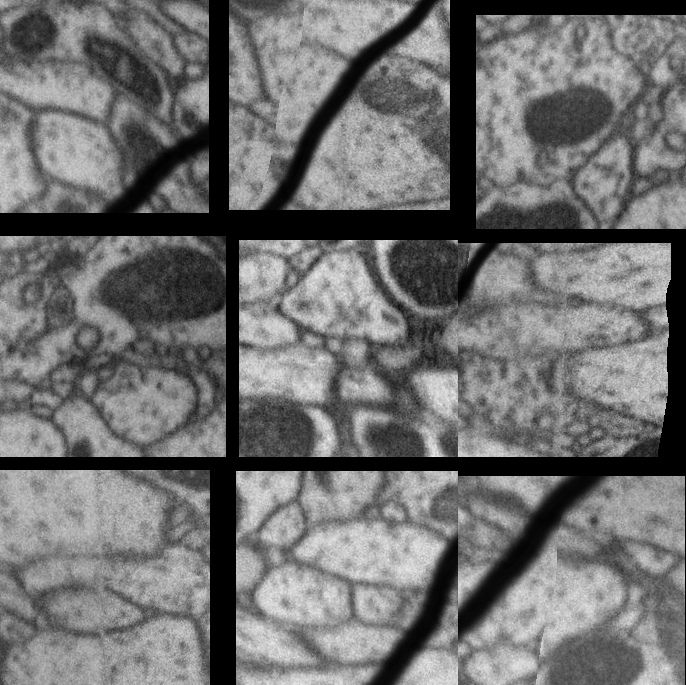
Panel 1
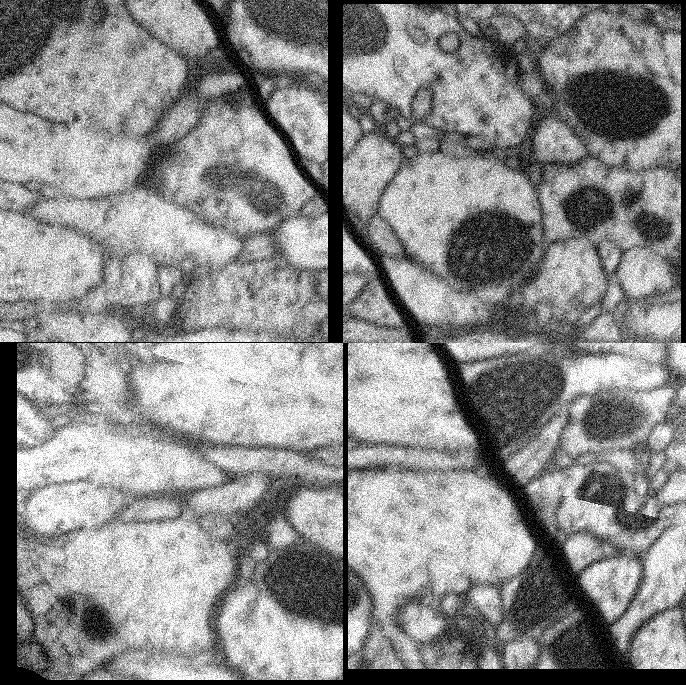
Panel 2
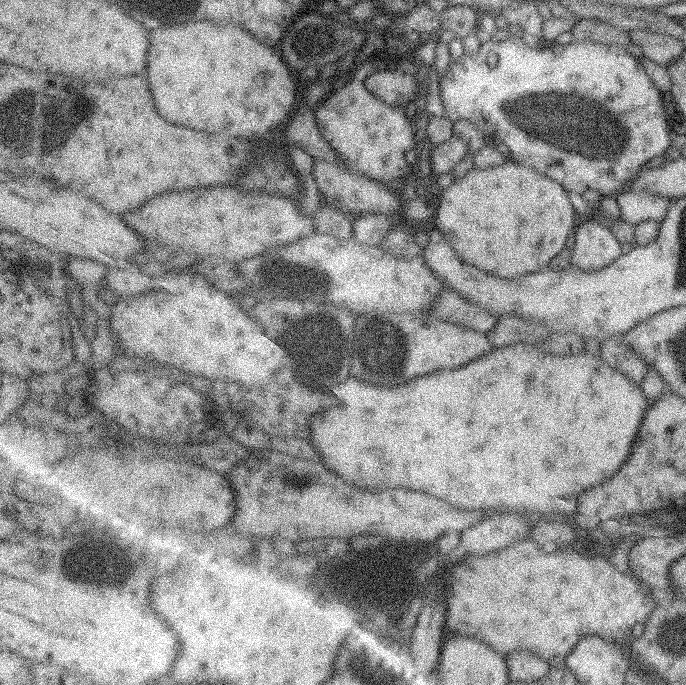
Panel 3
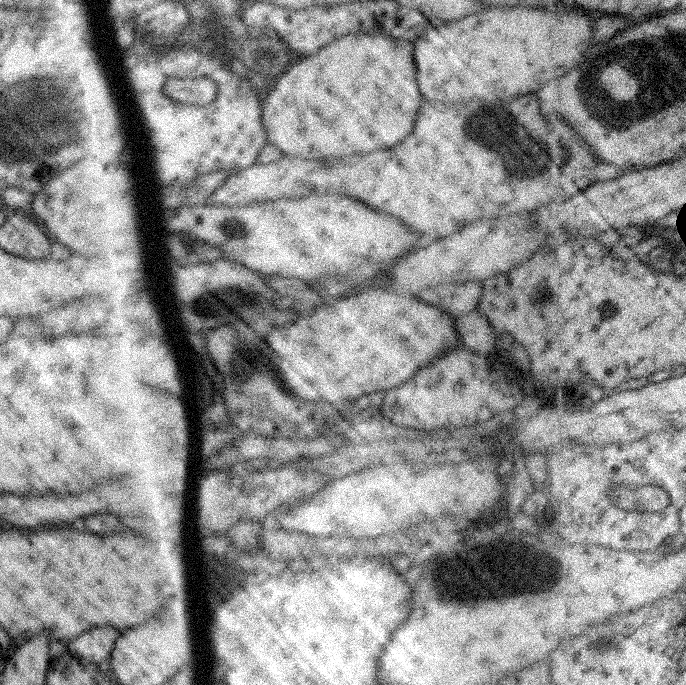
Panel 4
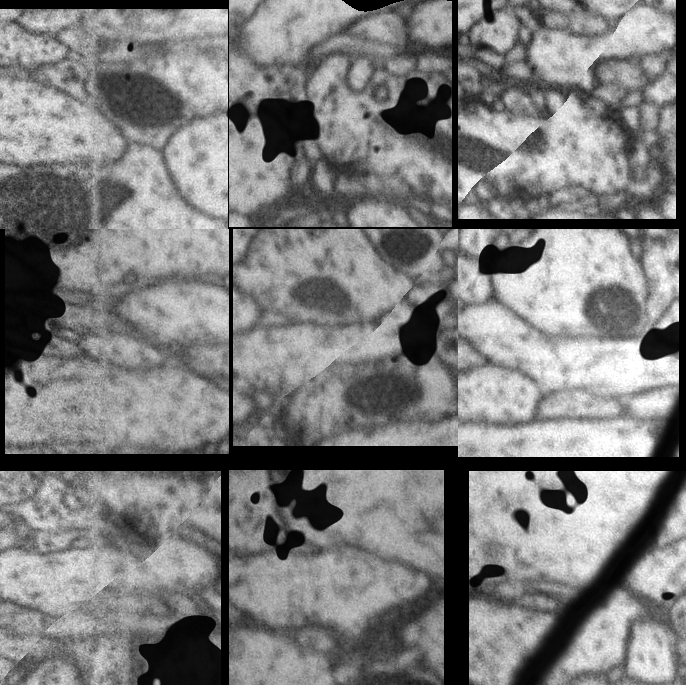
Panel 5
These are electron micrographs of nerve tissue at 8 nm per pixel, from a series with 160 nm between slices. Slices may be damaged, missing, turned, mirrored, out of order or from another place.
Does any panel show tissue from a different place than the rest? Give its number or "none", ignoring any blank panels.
none

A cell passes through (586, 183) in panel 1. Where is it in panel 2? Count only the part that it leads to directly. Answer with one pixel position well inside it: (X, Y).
(554, 142)

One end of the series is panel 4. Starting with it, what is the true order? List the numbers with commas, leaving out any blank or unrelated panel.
4, 3, 5, 2, 1

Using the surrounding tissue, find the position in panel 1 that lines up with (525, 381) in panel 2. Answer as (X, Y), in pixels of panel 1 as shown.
(362, 419)

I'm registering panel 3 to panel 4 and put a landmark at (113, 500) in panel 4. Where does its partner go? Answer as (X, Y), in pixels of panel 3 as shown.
(523, 521)

